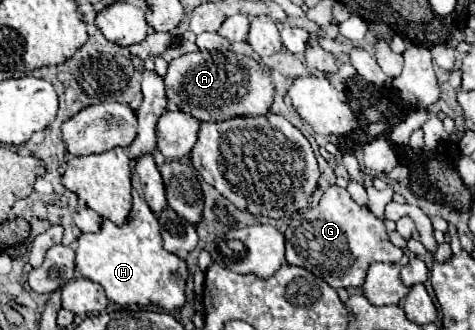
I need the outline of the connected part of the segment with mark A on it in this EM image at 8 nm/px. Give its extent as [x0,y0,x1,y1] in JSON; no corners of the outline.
[164,52,274,122]

